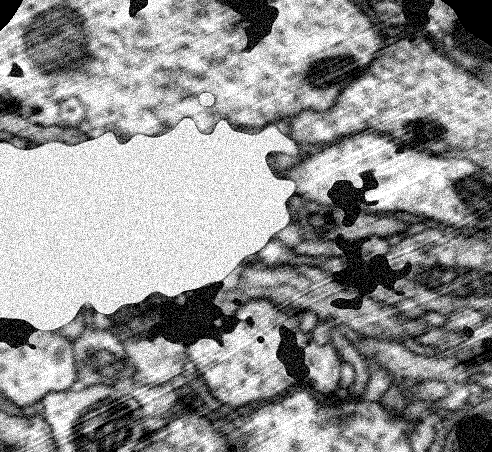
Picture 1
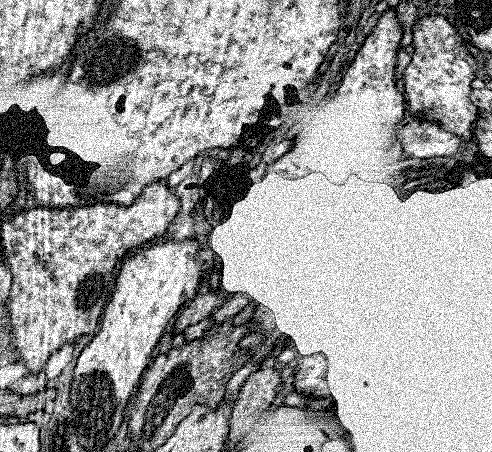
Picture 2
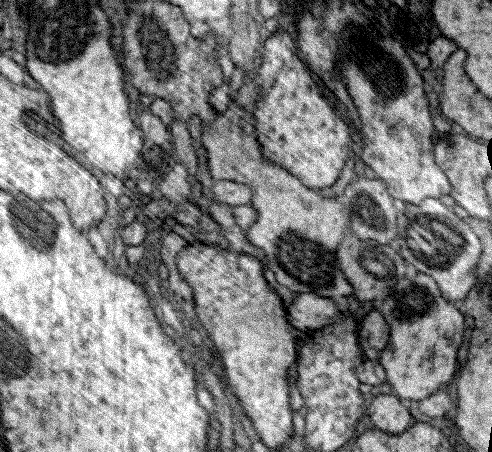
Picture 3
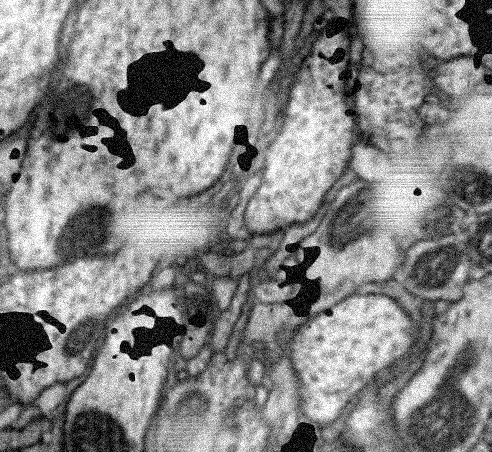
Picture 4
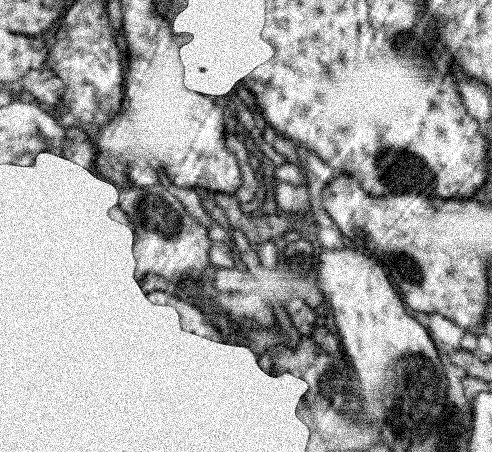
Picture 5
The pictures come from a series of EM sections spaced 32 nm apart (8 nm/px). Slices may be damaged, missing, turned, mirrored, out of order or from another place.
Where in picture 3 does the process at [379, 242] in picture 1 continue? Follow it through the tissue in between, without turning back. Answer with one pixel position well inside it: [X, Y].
[160, 107]

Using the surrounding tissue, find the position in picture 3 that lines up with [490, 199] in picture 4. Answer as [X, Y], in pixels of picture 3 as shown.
[434, 290]

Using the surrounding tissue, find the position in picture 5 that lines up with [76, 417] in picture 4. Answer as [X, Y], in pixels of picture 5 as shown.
[426, 354]

